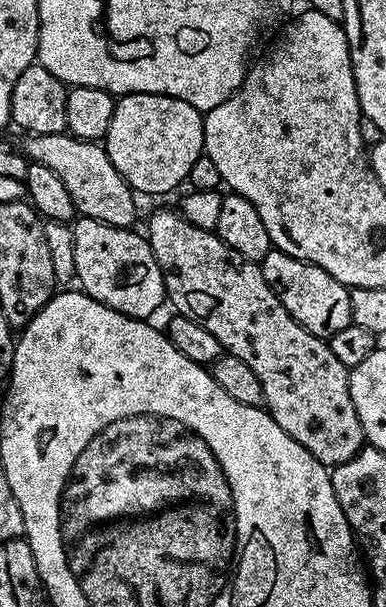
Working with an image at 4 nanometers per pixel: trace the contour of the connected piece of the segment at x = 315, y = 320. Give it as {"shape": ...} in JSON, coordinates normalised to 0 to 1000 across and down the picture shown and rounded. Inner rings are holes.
{"shape":[[[715,409],[697,412],[671,437],[681,461],[692,461],[702,481],[723,488],[723,501],[733,501],[754,522],[819,557],[850,560],[868,554],[868,547],[889,547],[889,540],[915,535],[907,473],[868,461],[858,448],[764,422],[744,422]]]}

